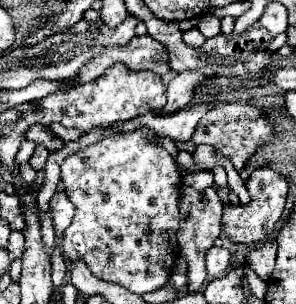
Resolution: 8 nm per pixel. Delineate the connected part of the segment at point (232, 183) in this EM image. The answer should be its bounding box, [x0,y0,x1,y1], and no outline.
[224,157,249,204]

